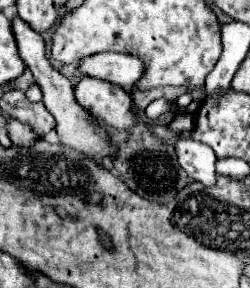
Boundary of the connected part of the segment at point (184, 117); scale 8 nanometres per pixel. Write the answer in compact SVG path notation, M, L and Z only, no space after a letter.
M180 114L180 116L176 116L176 118L172 120L170 126L172 126L176 132L184 132L184 130L192 130L194 120L192 120L190 114Z

